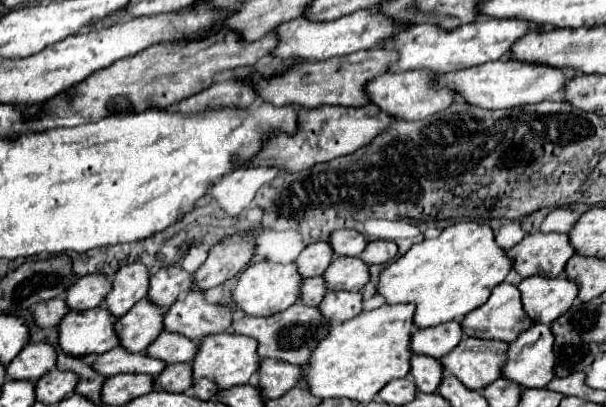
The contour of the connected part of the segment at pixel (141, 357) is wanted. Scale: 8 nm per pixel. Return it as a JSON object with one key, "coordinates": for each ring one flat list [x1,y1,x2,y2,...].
{"coordinates":[[121,346,101,354,93,364,93,370,105,378,111,378,115,374,153,374,159,376,165,368,165,362,147,356,145,352,131,354,123,350]]}

